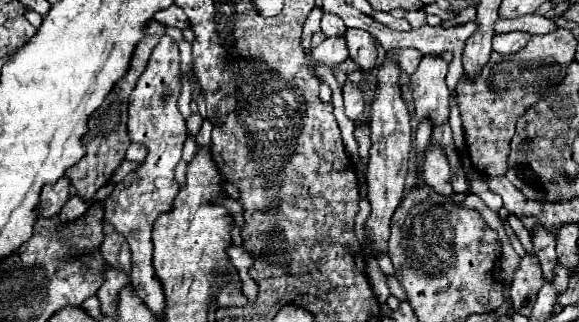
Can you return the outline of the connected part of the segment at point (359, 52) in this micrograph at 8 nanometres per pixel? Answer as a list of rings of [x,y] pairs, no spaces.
[[[348,28],[346,40],[348,40],[350,58],[360,66],[360,70],[364,74],[370,74],[372,68],[376,66],[376,58],[378,58],[374,38],[370,38],[370,34],[366,34],[366,30],[350,30]]]

